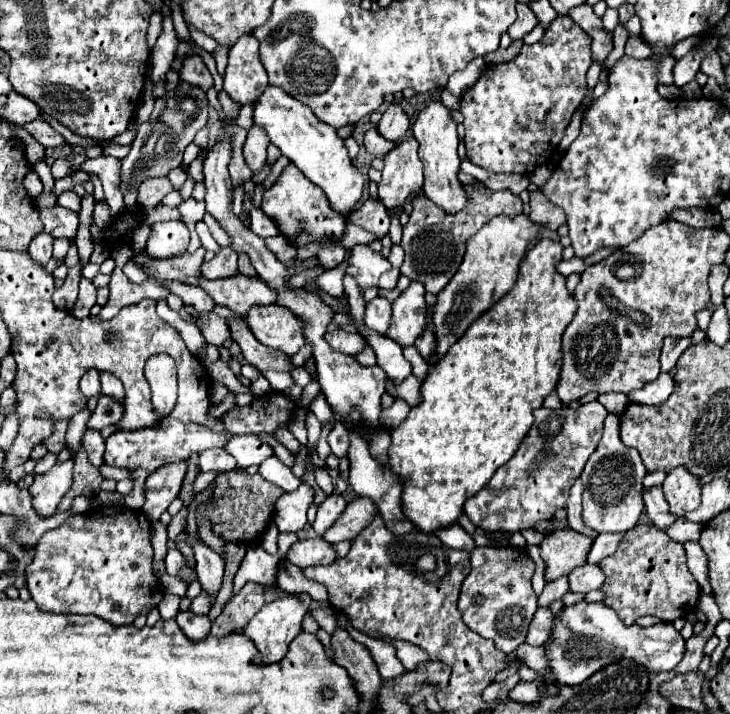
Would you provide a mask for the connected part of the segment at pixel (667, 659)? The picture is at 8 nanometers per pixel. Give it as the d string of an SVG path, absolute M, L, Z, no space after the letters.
M580 602L576 606L566 606L562 614L556 616L556 624L552 628L550 638L554 638L552 646L548 648L550 666L554 672L554 678L558 684L578 686L586 678L590 678L600 668L622 660L632 658L648 668L650 674L672 670L682 660L686 652L686 642L680 636L680 632L670 622L660 622L656 626L642 628L638 624L624 626L618 614L604 606L602 602Z

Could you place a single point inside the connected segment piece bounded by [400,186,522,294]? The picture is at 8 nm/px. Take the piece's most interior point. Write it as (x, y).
(434, 241)

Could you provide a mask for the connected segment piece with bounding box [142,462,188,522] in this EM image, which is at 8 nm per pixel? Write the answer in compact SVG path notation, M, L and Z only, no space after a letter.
M186 462L166 464L164 468L158 468L158 472L152 472L152 476L148 476L148 480L144 482L146 502L142 510L150 522L158 522L160 514L166 512L170 502L178 496L186 466Z

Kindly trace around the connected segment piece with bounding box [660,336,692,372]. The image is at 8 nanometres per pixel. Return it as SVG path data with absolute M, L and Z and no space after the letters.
M668 336L668 340L664 340L662 354L660 354L662 372L668 372L668 370L672 370L676 366L678 358L690 346L690 342L692 342L690 338L672 338L672 336Z

